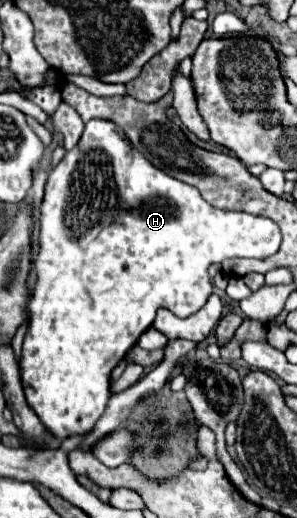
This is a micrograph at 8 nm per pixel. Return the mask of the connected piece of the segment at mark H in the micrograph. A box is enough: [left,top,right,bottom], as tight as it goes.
[20,120,280,438]

